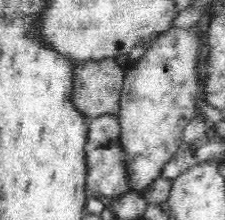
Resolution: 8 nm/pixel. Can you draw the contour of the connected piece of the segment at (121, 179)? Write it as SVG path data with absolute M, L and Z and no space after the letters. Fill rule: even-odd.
M119 137L88 151L87 190L112 198L136 192L130 181L128 157Z

